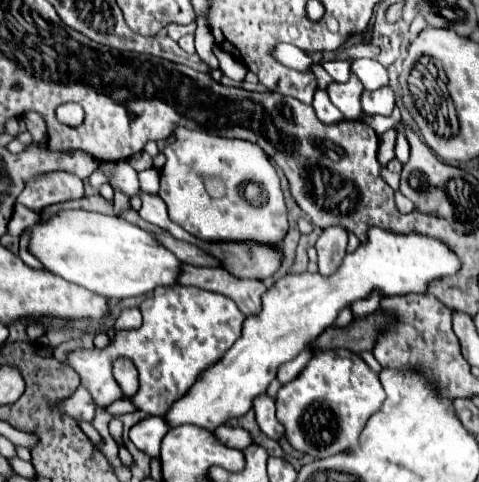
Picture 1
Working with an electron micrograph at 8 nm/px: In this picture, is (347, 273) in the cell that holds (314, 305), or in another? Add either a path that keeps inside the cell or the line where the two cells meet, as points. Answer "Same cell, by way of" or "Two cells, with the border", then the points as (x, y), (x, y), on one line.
Same cell, by way of (337, 295)

